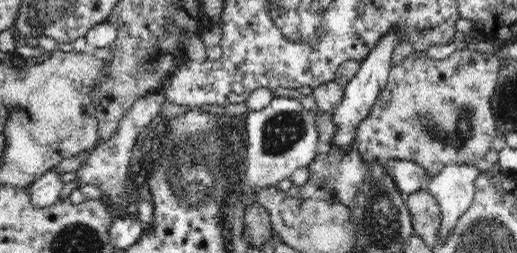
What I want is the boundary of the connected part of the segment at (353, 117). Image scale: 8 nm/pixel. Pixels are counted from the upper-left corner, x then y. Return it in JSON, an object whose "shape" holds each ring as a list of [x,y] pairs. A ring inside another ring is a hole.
{"shape":[[[391,28],[390,32],[386,33],[376,44],[371,48],[371,51],[367,54],[365,59],[359,62],[359,68],[357,69],[354,79],[344,87],[343,99],[337,106],[337,109],[331,114],[333,123],[337,126],[337,133],[335,133],[333,139],[331,139],[331,146],[337,146],[339,150],[346,152],[347,150],[353,150],[355,141],[356,125],[359,125],[363,118],[367,117],[370,107],[374,104],[376,97],[380,94],[380,91],[387,86],[389,71],[391,69],[391,57],[394,57],[393,51],[401,45],[401,34]]]}

